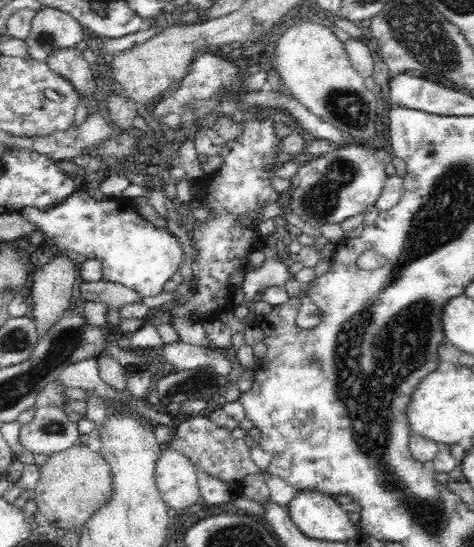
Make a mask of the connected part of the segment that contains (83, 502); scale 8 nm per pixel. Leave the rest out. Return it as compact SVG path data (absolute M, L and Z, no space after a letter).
M76 443L48 457L40 468L40 478L34 489L34 501L43 520L55 528L76 531L80 529L112 493L112 474L108 462L84 443Z

